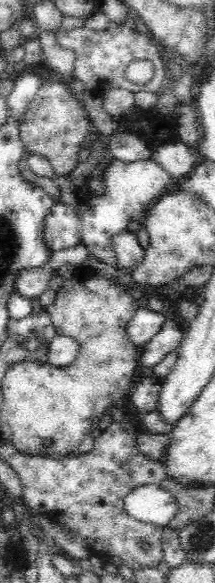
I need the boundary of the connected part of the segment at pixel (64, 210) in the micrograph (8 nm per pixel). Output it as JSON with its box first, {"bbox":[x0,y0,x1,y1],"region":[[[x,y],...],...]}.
{"bbox":[44,202,82,250],"region":[[[58,202],[50,208],[44,222],[44,236],[50,250],[68,250],[82,242],[82,220],[76,206]]]}

